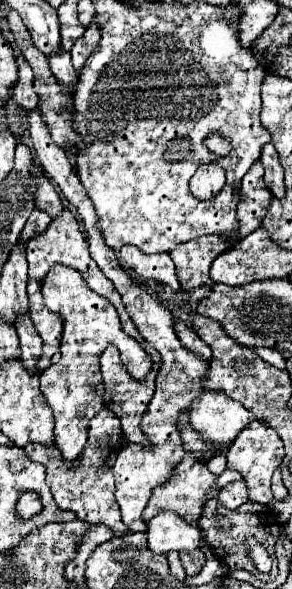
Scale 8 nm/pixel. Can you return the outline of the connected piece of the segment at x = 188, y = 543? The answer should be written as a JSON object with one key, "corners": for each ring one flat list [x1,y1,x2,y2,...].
{"corners":[[160,512,158,516,154,516,148,522,148,548,154,554,166,554,166,552,194,552,200,548,200,530,192,524,188,524,186,520,182,520,182,516,174,514,174,512]]}

